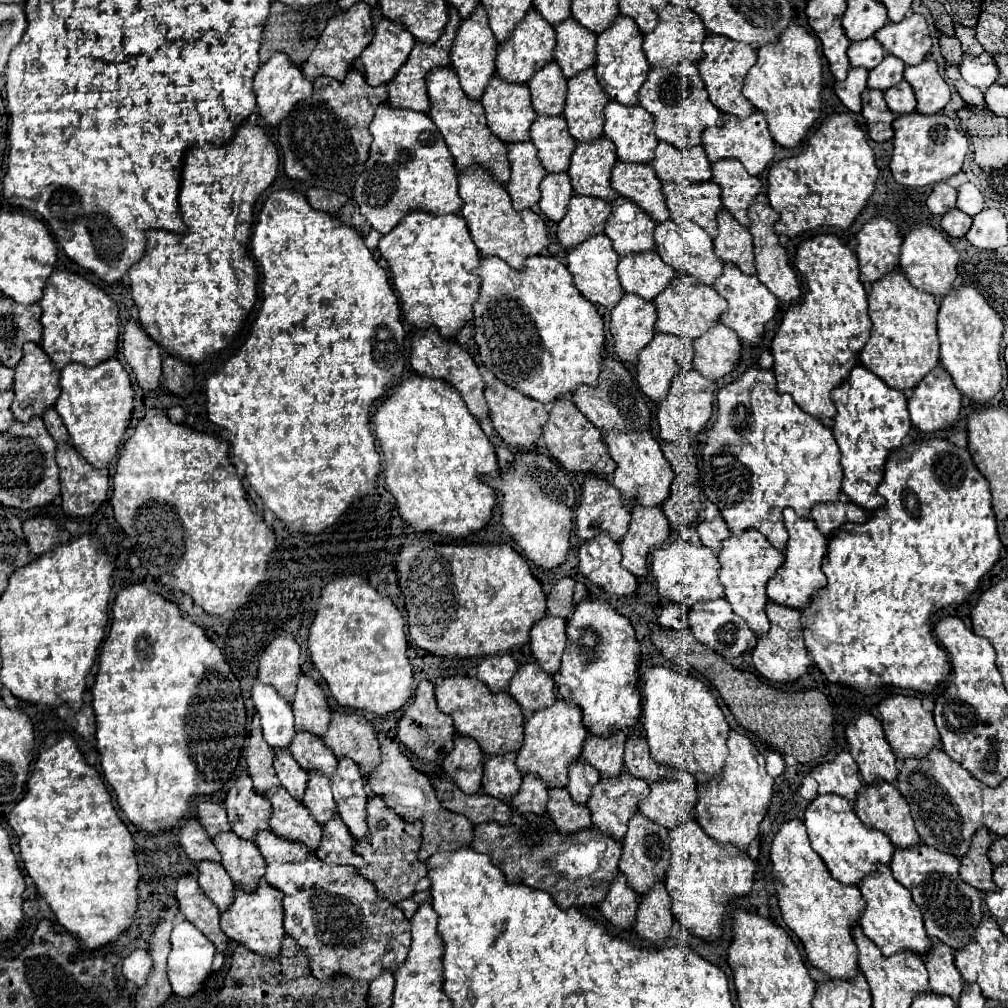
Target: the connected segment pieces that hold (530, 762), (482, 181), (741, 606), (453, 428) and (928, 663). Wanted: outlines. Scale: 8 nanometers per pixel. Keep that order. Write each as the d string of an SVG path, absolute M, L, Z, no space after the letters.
M558 699L552 707L536 711L532 719L524 723L524 745L516 755L516 765L520 773L532 773L538 779L546 781L550 789L568 785L568 765L580 759L584 739L588 731L582 723L582 713L576 705L568 705L564 699Z
M472 167L470 171L460 173L458 185L460 185L460 197L464 201L462 217L466 219L474 245L478 247L482 257L496 255L516 271L524 269L524 259L540 255L542 249L550 245L546 225L542 217L536 215L534 211L520 211L520 213L514 211L508 191L498 181L494 181L492 175L484 173L486 171L480 167Z
M750 529L742 535L730 535L730 539L722 543L718 561L722 565L720 583L726 587L724 599L732 605L732 611L748 623L756 637L764 637L770 628L769 619L764 613L764 607L768 603L766 585L768 579L772 579L772 575L776 575L776 571L780 569L780 563L784 563L784 553L772 549L768 539L760 531Z
M410 375L394 389L394 395L382 401L382 405L376 409L376 415L372 417L372 423L384 455L386 487L396 499L400 517L414 529L414 533L438 533L440 537L452 537L460 541L488 525L496 505L496 491L480 481L480 477L496 477L500 467L494 447L480 429L480 423L468 415L460 393L440 379Z
M920 439L890 455L878 493L886 499L886 505L870 513L862 525L844 523L828 543L828 559L822 561L828 585L816 593L800 617L804 643L814 665L830 683L852 687L864 695L882 687L932 693L950 675L946 651L938 649L930 633L934 611L960 605L978 589L982 577L1000 557L1002 543L990 505L988 481L976 471L966 449L958 449L946 439Z

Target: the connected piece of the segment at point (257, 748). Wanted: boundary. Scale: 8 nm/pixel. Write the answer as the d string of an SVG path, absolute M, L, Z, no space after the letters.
M254 715L252 719L252 731L246 741L246 763L248 763L248 775L252 777L254 789L258 793L268 795L270 791L276 791L280 787L280 781L272 767L274 751L272 747L268 747L268 743L264 743L258 715Z

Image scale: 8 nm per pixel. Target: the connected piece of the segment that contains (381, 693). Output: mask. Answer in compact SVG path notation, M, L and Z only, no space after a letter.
M344 575L322 589L308 649L314 667L342 707L382 717L400 711L412 697L414 673L406 657L404 617L388 597L380 597L360 575Z

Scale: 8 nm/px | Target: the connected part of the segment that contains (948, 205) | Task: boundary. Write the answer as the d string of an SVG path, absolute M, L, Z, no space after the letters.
M944 181L934 185L934 191L928 195L926 205L932 215L946 215L956 207L956 189L946 185Z

